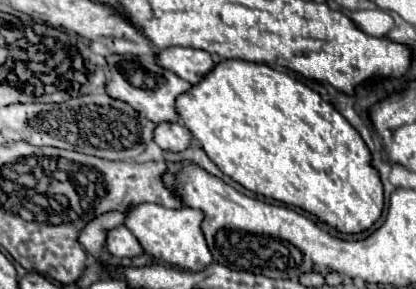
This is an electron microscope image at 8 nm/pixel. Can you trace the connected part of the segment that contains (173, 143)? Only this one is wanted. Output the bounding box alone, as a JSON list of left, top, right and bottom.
[155,120,191,152]

